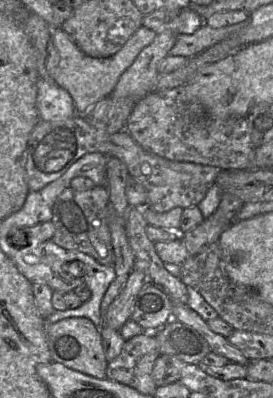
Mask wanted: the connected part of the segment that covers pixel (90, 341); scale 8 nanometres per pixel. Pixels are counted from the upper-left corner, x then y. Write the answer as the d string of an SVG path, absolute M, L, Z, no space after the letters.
M85 317L62 319L46 327L51 359L75 371L98 378L106 378L108 361L105 357L100 328Z

